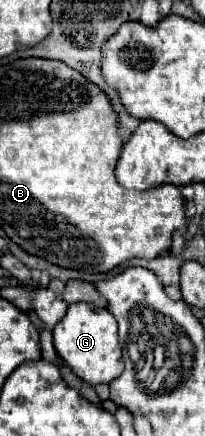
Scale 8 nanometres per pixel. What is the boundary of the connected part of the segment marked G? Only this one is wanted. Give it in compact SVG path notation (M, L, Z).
M91 303L69 305L65 317L53 329L53 345L67 367L93 387L113 381L123 371L121 347L117 341L117 321L107 309L93 307Z

